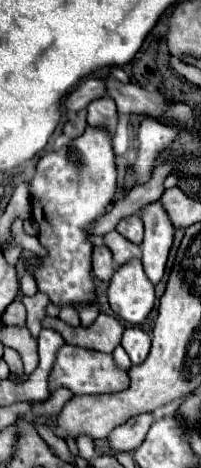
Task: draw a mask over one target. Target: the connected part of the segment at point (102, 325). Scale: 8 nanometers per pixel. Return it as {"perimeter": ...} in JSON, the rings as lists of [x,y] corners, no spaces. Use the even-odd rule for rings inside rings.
{"perimeter":[[[100,313],[96,321],[88,327],[82,327],[82,325],[70,327],[58,317],[56,319],[44,317],[42,327],[58,331],[64,337],[64,341],[70,345],[78,345],[78,347],[86,347],[86,349],[94,349],[102,353],[112,353],[120,345],[122,333],[126,329],[120,319],[112,315],[104,315],[104,313]]]}

